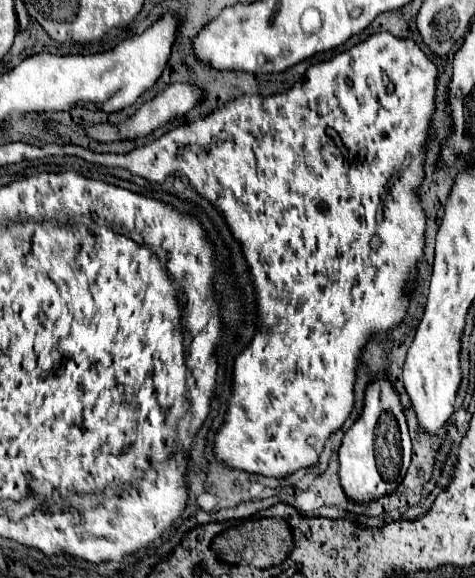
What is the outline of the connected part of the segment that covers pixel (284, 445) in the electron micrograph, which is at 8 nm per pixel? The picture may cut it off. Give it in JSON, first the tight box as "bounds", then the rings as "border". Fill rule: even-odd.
{"bounds":[27,32,437,477],"border":[[[380,32],[371,35],[369,39],[357,43],[349,51],[343,51],[327,61],[321,61],[317,65],[311,65],[307,73],[287,91],[275,93],[275,95],[243,95],[229,99],[223,107],[215,109],[209,115],[201,115],[191,123],[179,125],[165,133],[163,137],[155,139],[147,147],[137,147],[129,153],[95,153],[89,149],[83,149],[79,145],[27,145],[27,159],[41,159],[49,155],[77,155],[81,159],[87,159],[91,163],[111,165],[111,167],[125,167],[131,173],[149,179],[151,183],[163,183],[169,175],[175,175],[179,169],[187,169],[189,183],[207,197],[213,205],[217,205],[231,225],[233,235],[241,241],[247,263],[251,265],[251,277],[257,289],[257,303],[259,303],[259,315],[263,325],[271,325],[267,331],[261,331],[257,339],[251,343],[251,347],[241,353],[235,359],[235,383],[233,383],[233,395],[229,401],[229,411],[225,417],[223,427],[215,435],[215,455],[225,465],[233,469],[243,469],[247,473],[259,473],[267,477],[285,477],[301,467],[311,467],[317,463],[319,453],[329,439],[331,433],[341,429],[345,419],[349,417],[349,411],[353,407],[353,383],[355,383],[355,367],[357,359],[361,355],[361,349],[365,341],[373,333],[387,331],[395,325],[399,325],[407,313],[407,299],[405,289],[411,279],[415,279],[415,265],[423,255],[423,233],[425,233],[425,213],[417,199],[417,187],[423,179],[423,159],[425,159],[425,139],[427,129],[431,121],[431,113],[435,107],[435,83],[437,83],[437,67],[425,57],[425,53],[415,45],[411,39],[399,39],[391,33]],[[327,127],[333,128],[340,136],[345,148],[349,151],[349,157],[345,159],[343,151],[335,145],[335,141],[327,135]],[[362,148],[367,149],[363,159],[357,159]],[[377,237],[381,241],[379,249],[371,249],[371,239]]]}

